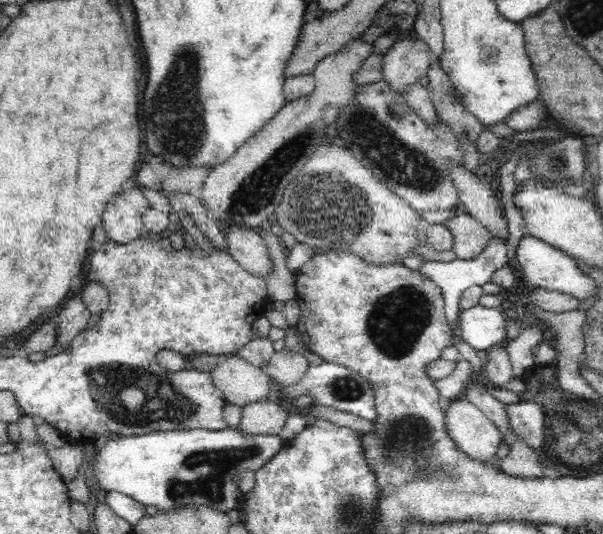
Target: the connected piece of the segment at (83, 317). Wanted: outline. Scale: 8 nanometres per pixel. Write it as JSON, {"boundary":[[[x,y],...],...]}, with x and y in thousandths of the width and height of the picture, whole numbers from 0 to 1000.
{"boundary":[[[133,552],[124,560],[118,560],[98,586],[95,639],[91,639],[91,644],[109,652],[126,627],[141,618],[141,609],[144,609],[151,590]]]}

